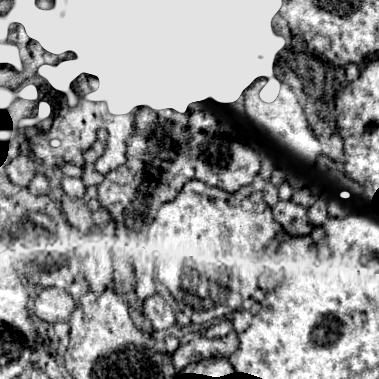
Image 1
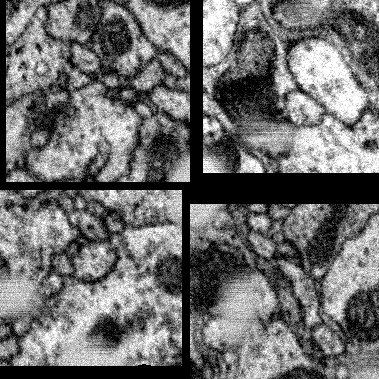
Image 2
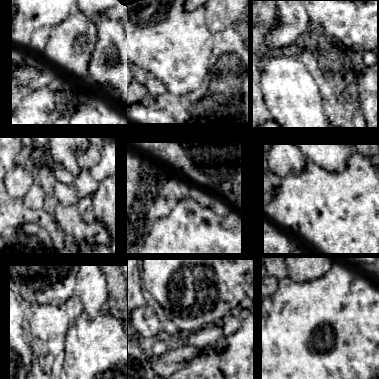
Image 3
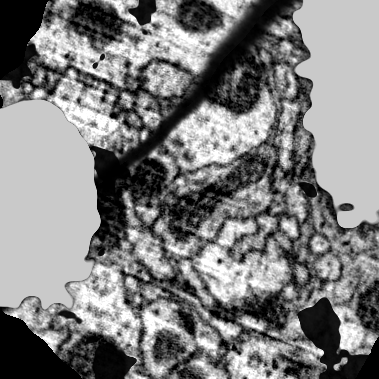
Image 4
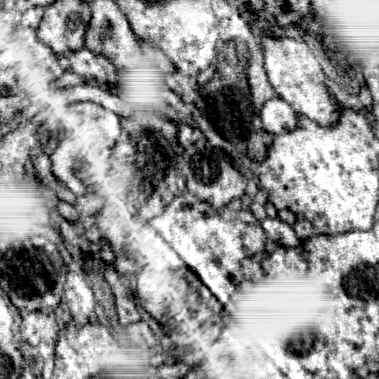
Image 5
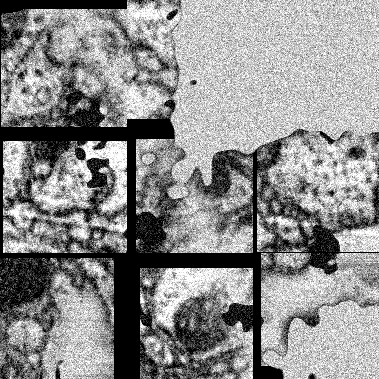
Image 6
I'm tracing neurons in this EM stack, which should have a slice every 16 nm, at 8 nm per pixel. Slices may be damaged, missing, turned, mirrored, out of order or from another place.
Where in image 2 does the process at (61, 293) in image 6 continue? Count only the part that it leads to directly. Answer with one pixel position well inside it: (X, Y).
(261, 293)

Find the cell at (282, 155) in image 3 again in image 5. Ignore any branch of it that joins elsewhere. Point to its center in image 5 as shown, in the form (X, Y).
(277, 116)

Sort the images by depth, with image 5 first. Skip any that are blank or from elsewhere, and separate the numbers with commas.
5, 3, 4, 1, 2, 6

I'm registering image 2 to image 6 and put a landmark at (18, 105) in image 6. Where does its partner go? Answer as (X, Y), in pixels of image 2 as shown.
(17, 79)

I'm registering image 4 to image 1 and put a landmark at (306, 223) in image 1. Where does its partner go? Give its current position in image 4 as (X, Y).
(138, 99)

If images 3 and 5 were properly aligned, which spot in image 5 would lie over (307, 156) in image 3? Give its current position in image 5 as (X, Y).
(301, 113)

